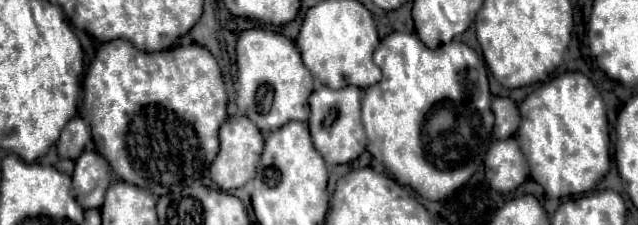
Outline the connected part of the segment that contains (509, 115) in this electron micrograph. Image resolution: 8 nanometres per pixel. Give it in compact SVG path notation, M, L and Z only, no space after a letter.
M495 96L491 102L493 114L495 114L495 128L493 134L495 138L509 138L515 134L519 126L519 108L511 98L501 98Z

